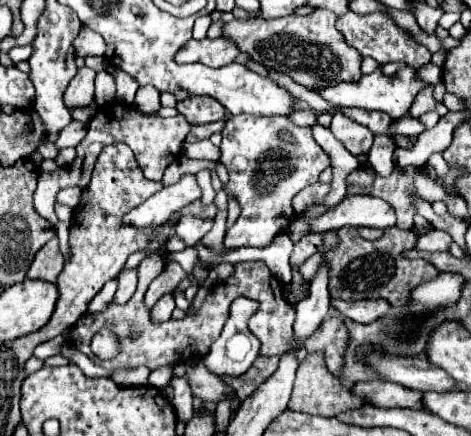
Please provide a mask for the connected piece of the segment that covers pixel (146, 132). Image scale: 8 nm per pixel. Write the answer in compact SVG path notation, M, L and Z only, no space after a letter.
M114 102L108 108L98 108L96 114L92 116L92 120L88 122L88 134L86 134L86 138L76 146L78 156L76 156L74 164L68 166L68 168L58 170L54 174L40 172L38 188L34 192L34 208L36 208L36 212L40 212L40 216L44 216L50 224L56 224L58 222L58 218L54 216L56 194L62 188L73 186L84 188L90 182L90 174L92 174L92 168L94 168L94 162L96 162L98 154L106 146L110 146L114 142L128 144L132 148L136 160L138 160L138 166L142 168L144 178L154 180L154 182L160 182L164 170L168 168L168 164L172 164L176 158L180 158L182 144L184 144L184 138L190 132L190 128L192 126L182 116L176 116L176 118L160 118L158 114L142 114L136 108L132 108L132 106L128 108L122 102Z

